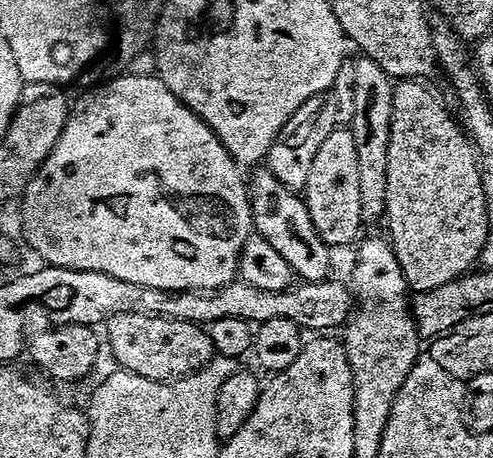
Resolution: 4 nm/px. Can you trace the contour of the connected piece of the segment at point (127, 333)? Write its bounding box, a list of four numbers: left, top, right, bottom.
[107,316,215,382]

